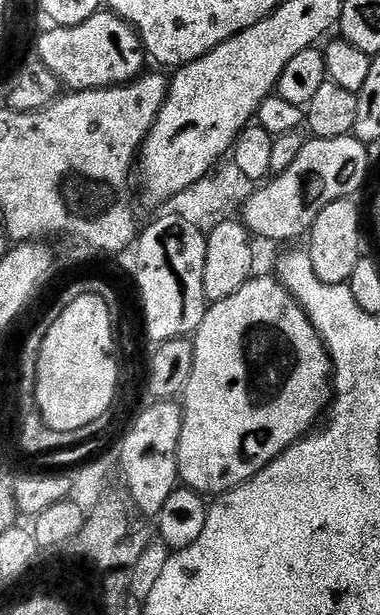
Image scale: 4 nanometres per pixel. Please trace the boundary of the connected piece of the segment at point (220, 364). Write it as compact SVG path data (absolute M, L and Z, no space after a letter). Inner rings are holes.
M271 275L260 276L250 279L238 294L230 294L230 298L222 298L222 302L211 305L205 311L202 322L197 326L194 333L194 370L190 370L190 382L186 382L182 393L182 411L184 421L182 422L182 434L178 442L178 470L179 479L183 487L191 488L194 492L201 494L223 494L230 489L244 484L254 474L258 474L270 462L274 462L284 453L291 444L297 444L304 439L309 432L317 427L316 419L325 415L330 401L334 396L334 369L332 358L328 355L328 347L325 346L320 332L310 322L310 318L304 312L304 307L289 294L287 288L280 283L279 279Z

